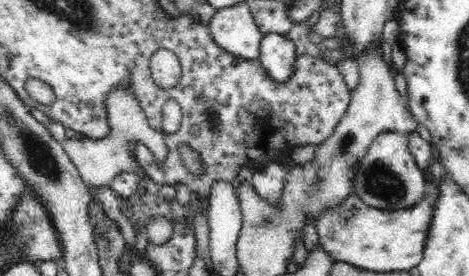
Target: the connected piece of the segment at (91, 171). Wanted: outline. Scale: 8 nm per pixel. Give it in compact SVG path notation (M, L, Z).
M127 88L116 89L108 94L106 101L107 104L107 119L109 120L110 132L101 139L94 140L91 138L84 138L80 142L76 141L60 141L61 146L64 148L68 157L72 159L74 166L78 169L79 175L82 177L82 180L87 184L87 186L93 186L91 190L94 190L96 186L110 186L112 178L120 172L130 172L140 174L139 176L144 176L145 172L142 170L142 167L138 165L138 161L131 154L131 145L132 142L141 142L144 144L152 153L156 161L162 162L166 160L169 151L164 142L163 133L161 131L154 130L149 124L146 115L144 115L143 107L138 104L136 101L136 92L128 91Z

